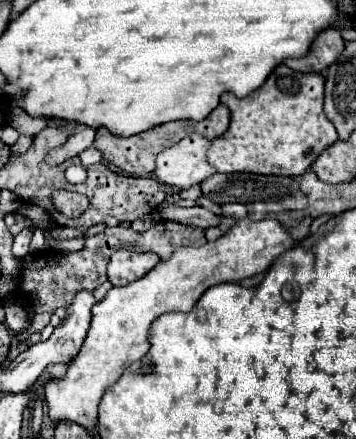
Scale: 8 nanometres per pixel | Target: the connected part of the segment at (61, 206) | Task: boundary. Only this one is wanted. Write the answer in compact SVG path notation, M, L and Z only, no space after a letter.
M57 189L51 195L53 205L59 213L63 213L67 219L77 219L85 209L89 199L85 195L77 195L73 191L65 191L65 189Z

